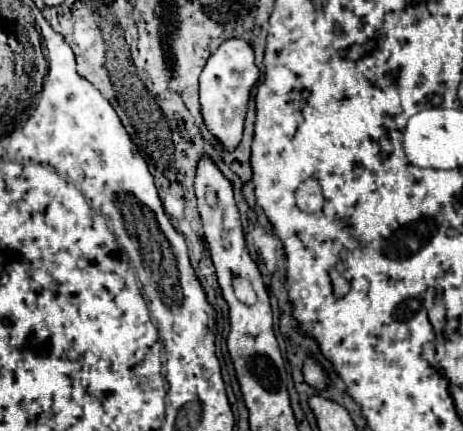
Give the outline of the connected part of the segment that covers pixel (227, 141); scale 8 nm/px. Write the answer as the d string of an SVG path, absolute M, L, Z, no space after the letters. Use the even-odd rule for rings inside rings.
M239 38L225 40L217 52L213 52L201 72L199 84L201 84L201 114L205 120L205 126L213 136L219 138L219 142L233 150L243 134L243 122L249 106L251 88L259 80L259 68L255 66L255 54L251 44Z

